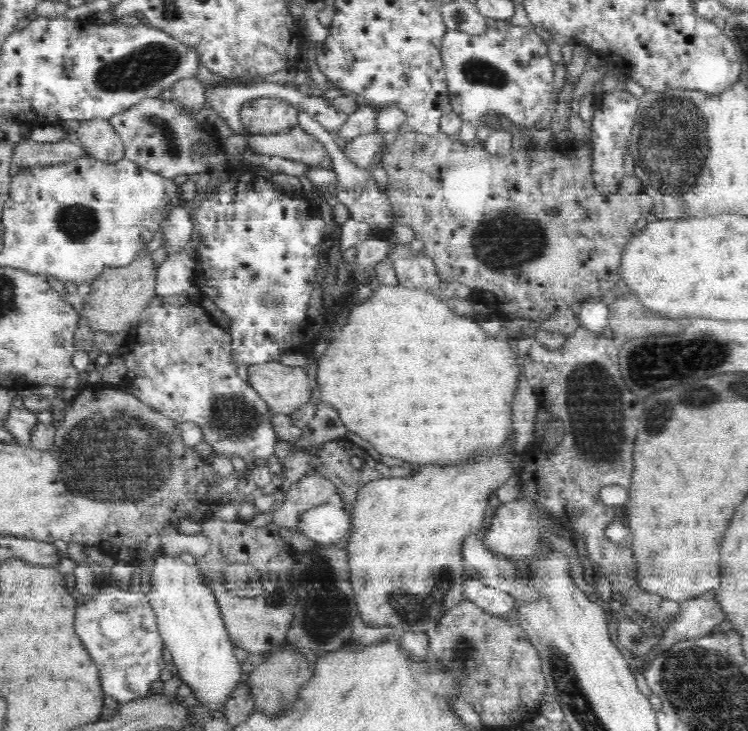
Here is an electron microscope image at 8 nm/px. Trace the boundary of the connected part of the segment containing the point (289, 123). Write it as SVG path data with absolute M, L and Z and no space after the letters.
M260 97L247 101L239 116L249 134L282 136L298 126L298 112L286 98Z

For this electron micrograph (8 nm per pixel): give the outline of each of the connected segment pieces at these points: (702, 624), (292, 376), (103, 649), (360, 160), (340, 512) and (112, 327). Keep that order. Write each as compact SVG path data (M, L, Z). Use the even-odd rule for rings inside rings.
M713 589L697 598L681 602L680 614L664 629L659 652L678 640L704 636L724 621L730 621L719 601L719 590Z
M277 360L248 367L253 389L274 412L290 414L299 406L312 402L310 380L303 368L284 366Z
M105 582L97 587L96 596L86 598L84 604L77 605L74 614L74 627L80 636L84 648L90 652L92 660L102 668L102 686L104 693L114 697L119 704L134 702L148 696L150 684L157 680L165 668L162 657L163 638L159 630L158 613L149 603L149 598L141 591L129 588L117 588ZM102 596L126 596L124 614L132 618L132 634L120 640L108 640L100 632L102 618Z
M377 130L350 139L343 152L360 167L371 168L382 152L383 133Z
M331 503L306 508L296 522L296 531L312 542L322 545L337 543L347 535L350 513Z
M146 247L134 254L134 260L131 260L130 264L104 268L90 283L91 291L84 300L89 326L94 331L108 333L132 329L146 308L148 300L156 294L156 282L156 262Z

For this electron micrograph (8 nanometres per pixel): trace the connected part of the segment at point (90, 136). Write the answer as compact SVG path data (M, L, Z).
M100 119L83 121L75 132L77 143L100 162L118 163L125 159L125 147L112 125Z

